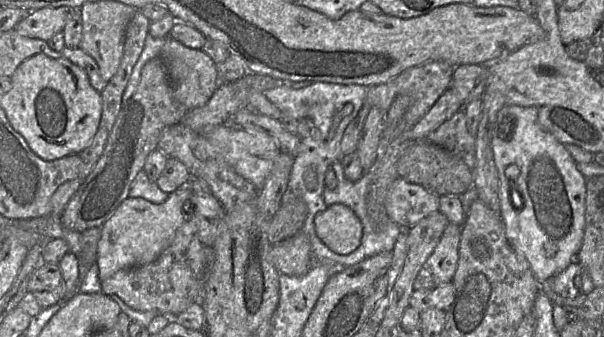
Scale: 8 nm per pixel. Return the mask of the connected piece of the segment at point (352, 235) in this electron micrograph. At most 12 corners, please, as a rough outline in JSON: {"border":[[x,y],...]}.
{"border":[[332,204],[317,214],[317,237],[335,253],[361,244],[353,210]]}

